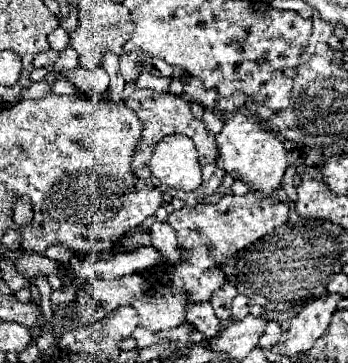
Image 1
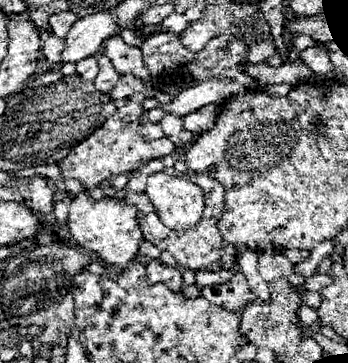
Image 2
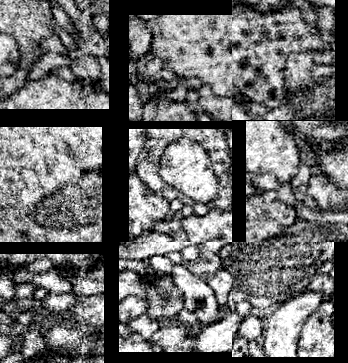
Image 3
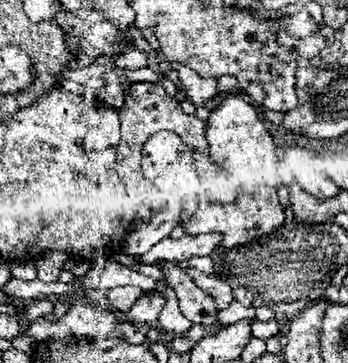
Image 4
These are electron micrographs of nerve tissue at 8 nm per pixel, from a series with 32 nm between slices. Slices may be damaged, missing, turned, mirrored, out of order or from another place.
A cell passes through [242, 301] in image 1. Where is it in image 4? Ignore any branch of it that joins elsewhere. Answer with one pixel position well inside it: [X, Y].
[238, 312]

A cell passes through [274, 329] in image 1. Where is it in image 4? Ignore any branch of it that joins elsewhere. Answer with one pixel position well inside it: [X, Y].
[262, 330]

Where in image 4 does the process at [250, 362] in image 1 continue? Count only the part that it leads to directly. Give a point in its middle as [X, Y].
[257, 349]

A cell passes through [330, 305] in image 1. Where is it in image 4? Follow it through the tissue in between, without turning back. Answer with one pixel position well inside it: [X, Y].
[303, 355]

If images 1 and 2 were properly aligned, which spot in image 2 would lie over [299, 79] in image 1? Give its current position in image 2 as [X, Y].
[70, 305]

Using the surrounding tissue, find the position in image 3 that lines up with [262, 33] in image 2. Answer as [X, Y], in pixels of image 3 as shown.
[48, 322]

